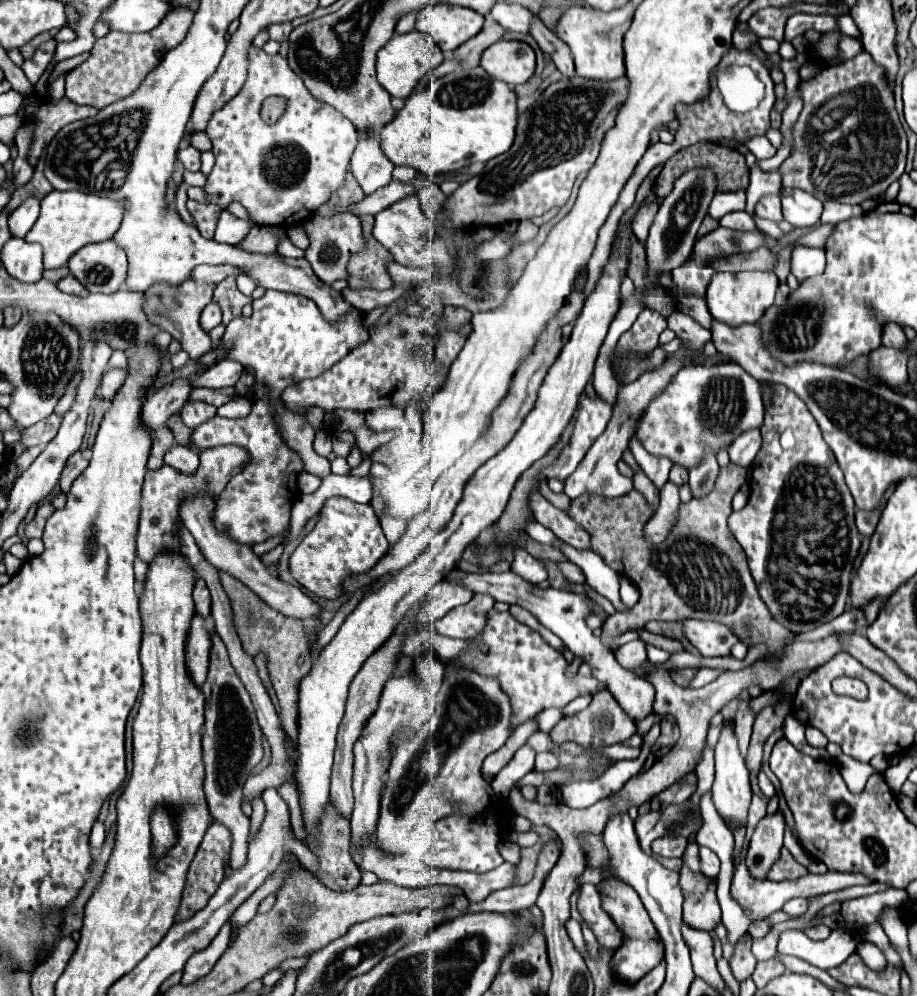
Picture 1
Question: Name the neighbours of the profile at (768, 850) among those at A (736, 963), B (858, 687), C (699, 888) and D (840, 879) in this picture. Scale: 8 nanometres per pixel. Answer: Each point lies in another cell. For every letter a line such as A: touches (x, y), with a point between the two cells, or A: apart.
A: apart
B: apart
C: apart
D: touches (749, 871)

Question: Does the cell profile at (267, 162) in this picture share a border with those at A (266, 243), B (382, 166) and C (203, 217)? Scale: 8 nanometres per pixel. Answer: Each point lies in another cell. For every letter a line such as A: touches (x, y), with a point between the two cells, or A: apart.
A: touches (260, 225)
B: touches (353, 151)
C: touches (215, 206)

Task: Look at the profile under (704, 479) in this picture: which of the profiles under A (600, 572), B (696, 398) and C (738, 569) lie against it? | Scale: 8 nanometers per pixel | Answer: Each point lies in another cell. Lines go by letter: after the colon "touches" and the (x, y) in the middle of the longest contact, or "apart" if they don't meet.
A: apart
B: touches (702, 456)
C: touches (711, 487)

